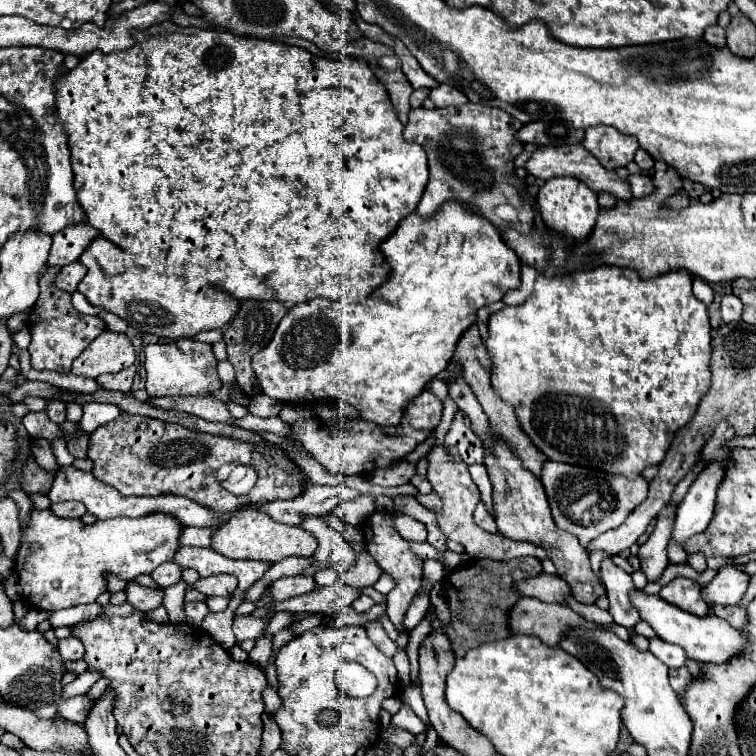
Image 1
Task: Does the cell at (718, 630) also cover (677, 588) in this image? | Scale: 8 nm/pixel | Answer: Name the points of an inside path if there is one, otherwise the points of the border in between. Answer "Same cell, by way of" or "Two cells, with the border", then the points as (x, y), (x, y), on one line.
Two cells, with the border (659, 594), (664, 601), (683, 609), (685, 612), (692, 613), (692, 615), (703, 617), (711, 612)

